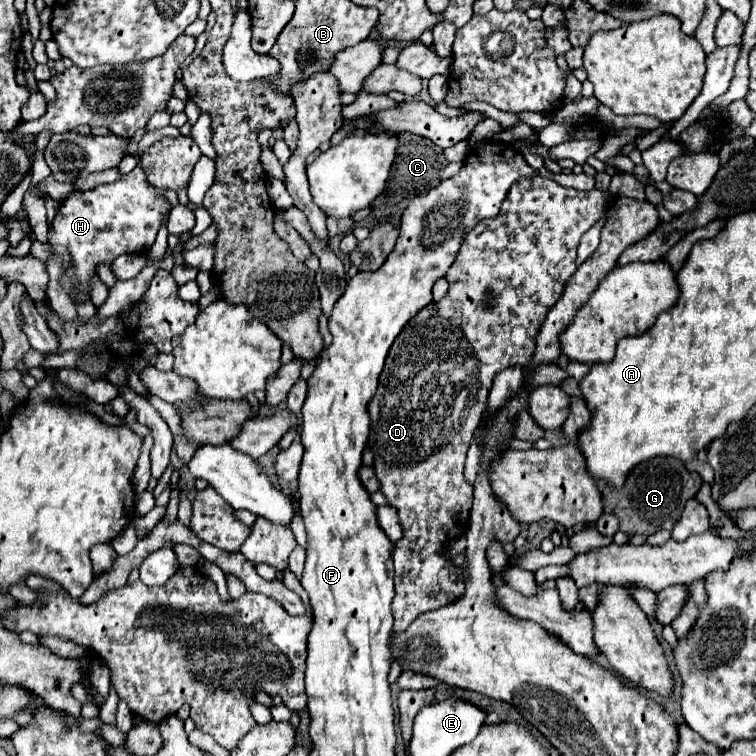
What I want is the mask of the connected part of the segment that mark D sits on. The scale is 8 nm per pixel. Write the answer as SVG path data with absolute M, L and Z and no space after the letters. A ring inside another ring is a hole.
M534 176L534 178L520 178L518 182L512 184L512 188L508 190L506 200L502 202L502 208L498 212L496 218L490 220L480 220L476 224L476 228L464 238L462 248L458 252L458 258L454 260L454 264L450 266L450 274L446 274L446 280L450 284L446 296L438 302L432 302L432 306L426 306L424 310L420 310L410 322L408 326L398 334L396 342L390 346L384 370L380 374L380 382L378 382L378 390L372 398L372 402L368 404L368 414L370 414L370 438L368 438L368 446L374 454L374 472L376 478L380 482L380 492L386 496L388 506L396 508L398 518L400 518L400 526L404 530L404 538L398 540L394 544L392 550L392 560L394 560L394 588L396 588L396 596L392 602L392 612L394 612L394 634L404 632L412 620L416 620L420 614L428 612L428 610L436 610L440 606L446 606L448 602L456 602L456 598L460 598L460 594L464 594L464 582L460 582L460 570L454 566L452 560L444 558L444 546L448 546L448 542L452 542L452 538L460 538L460 534L466 534L468 530L468 518L470 518L470 508L472 508L472 484L464 478L464 462L466 462L466 452L470 448L472 436L478 430L482 416L486 412L486 400L488 400L488 392L492 388L492 380L494 376L510 366L522 366L526 368L526 364L530 362L532 354L534 354L534 346L536 346L536 334L540 324L544 322L546 314L550 312L550 308L560 300L566 282L570 280L570 276L576 272L576 248L580 244L582 234L594 226L594 222L600 220L604 206L608 204L610 192L600 192L600 190L588 190L588 192L580 192L580 190L572 190L572 188L564 188L558 182L550 180L550 178L542 178L542 176ZM466 340L470 342L472 350L476 356L466 356Z

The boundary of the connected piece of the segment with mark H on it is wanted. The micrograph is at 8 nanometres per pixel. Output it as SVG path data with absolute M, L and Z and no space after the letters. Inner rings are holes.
M134 168L130 174L122 176L114 184L104 184L86 192L74 190L58 208L54 226L48 234L48 246L32 242L30 254L48 260L50 252L56 252L64 260L62 284L70 290L68 278L76 276L82 284L84 294L90 298L90 280L96 276L98 264L112 264L120 254L136 252L146 254L156 240L156 234L162 226L162 216L170 210L170 202L156 190L150 188L146 174L140 168ZM70 260L76 262L76 268L70 268Z

